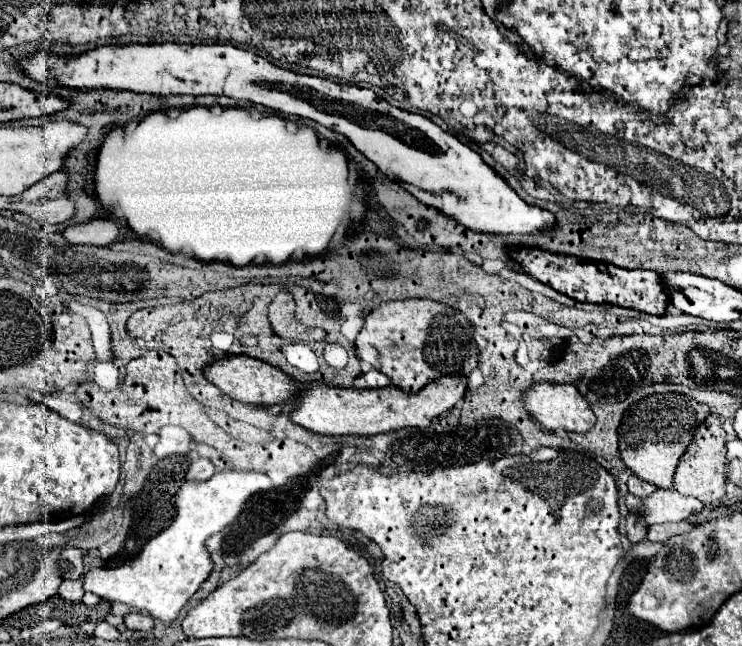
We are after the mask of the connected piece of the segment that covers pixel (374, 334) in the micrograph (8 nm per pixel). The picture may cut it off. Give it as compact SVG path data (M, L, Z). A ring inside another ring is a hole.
M432 299L388 301L370 311L356 341L358 357L384 371L392 385L406 393L418 393L430 381L444 375L468 377L478 367L478 345L468 319Z

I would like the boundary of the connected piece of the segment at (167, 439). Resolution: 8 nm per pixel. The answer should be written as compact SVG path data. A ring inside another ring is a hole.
M162 427L158 433L160 441L154 445L154 455L164 459L170 455L186 455L192 445L192 437L182 427Z

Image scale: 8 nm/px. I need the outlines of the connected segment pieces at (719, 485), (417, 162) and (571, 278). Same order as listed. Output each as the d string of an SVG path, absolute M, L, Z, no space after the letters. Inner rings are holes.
M712 413L696 431L692 443L688 445L688 453L680 459L680 465L676 467L676 489L682 495L690 495L700 499L704 505L718 505L722 497L726 495L726 433L722 431L722 425L718 417Z
M156 43L156 45L104 45L94 51L88 51L80 57L54 57L46 51L34 53L28 61L22 61L22 71L42 83L66 85L72 89L126 89L136 93L150 95L226 95L232 99L244 99L252 103L278 109L282 113L308 117L336 133L346 135L352 145L364 153L374 165L400 187L410 191L420 203L442 211L446 217L456 219L462 227L474 233L486 235L542 235L552 233L556 217L550 211L544 211L536 205L528 205L518 197L518 193L490 167L484 159L472 151L468 145L458 141L452 133L442 131L428 117L418 113L408 113L398 107L392 107L382 97L370 89L356 85L340 85L330 79L308 77L288 69L280 69L260 55L238 49L232 45L178 45L178 43Z
M516 249L512 257L532 273L538 281L544 281L546 285L552 285L556 291L574 297L576 301L596 303L596 305L618 305L626 309L638 309L642 313L650 315L666 315L666 307L670 305L668 291L664 287L664 281L660 279L660 273L654 271L628 271L604 263L594 261L580 261L576 257L556 257L554 253L546 253L540 249Z

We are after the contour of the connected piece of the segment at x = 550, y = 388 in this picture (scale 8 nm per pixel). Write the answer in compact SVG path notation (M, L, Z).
M538 383L532 387L524 399L526 411L532 413L548 431L570 431L570 433L586 433L594 427L596 415L592 413L588 401L578 393L574 385L556 385L556 383Z

